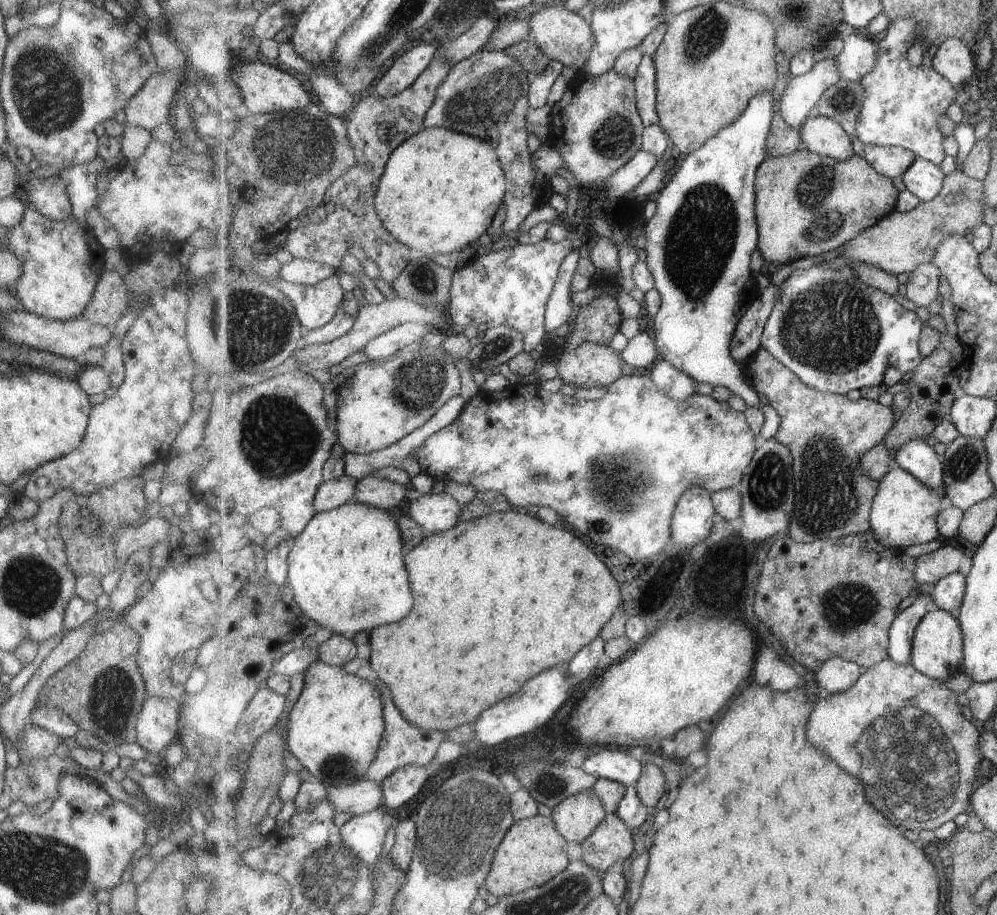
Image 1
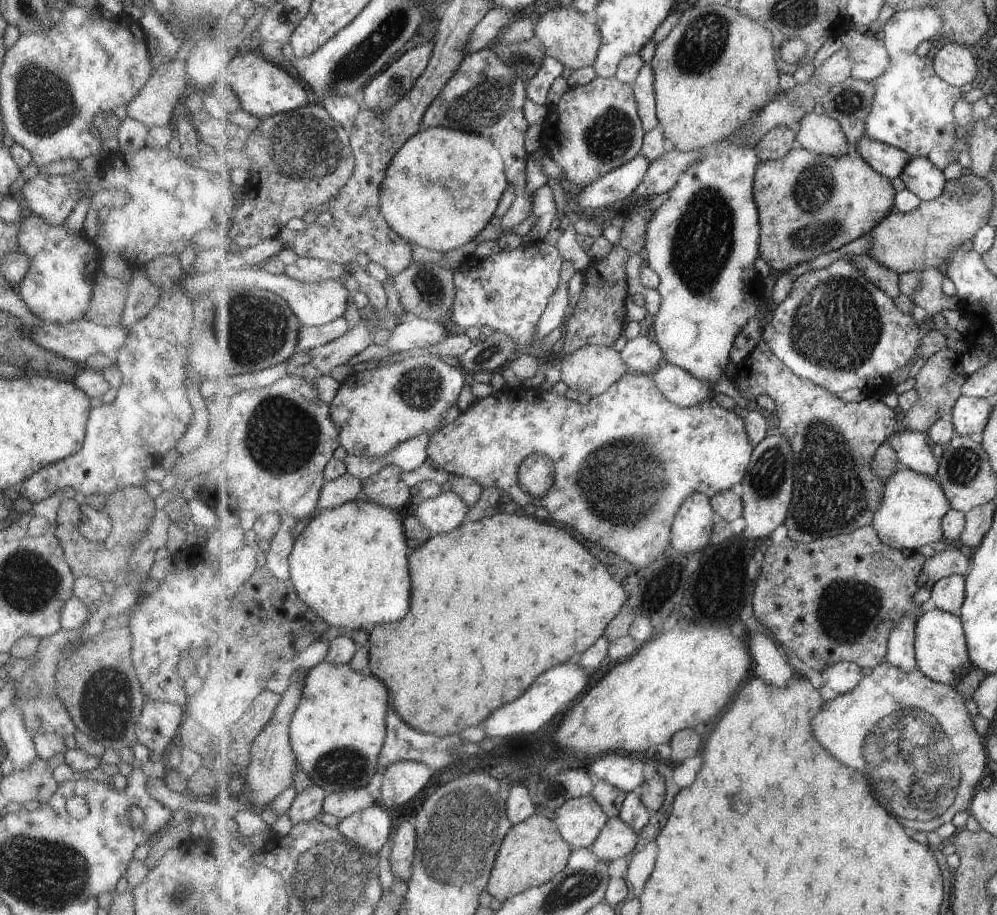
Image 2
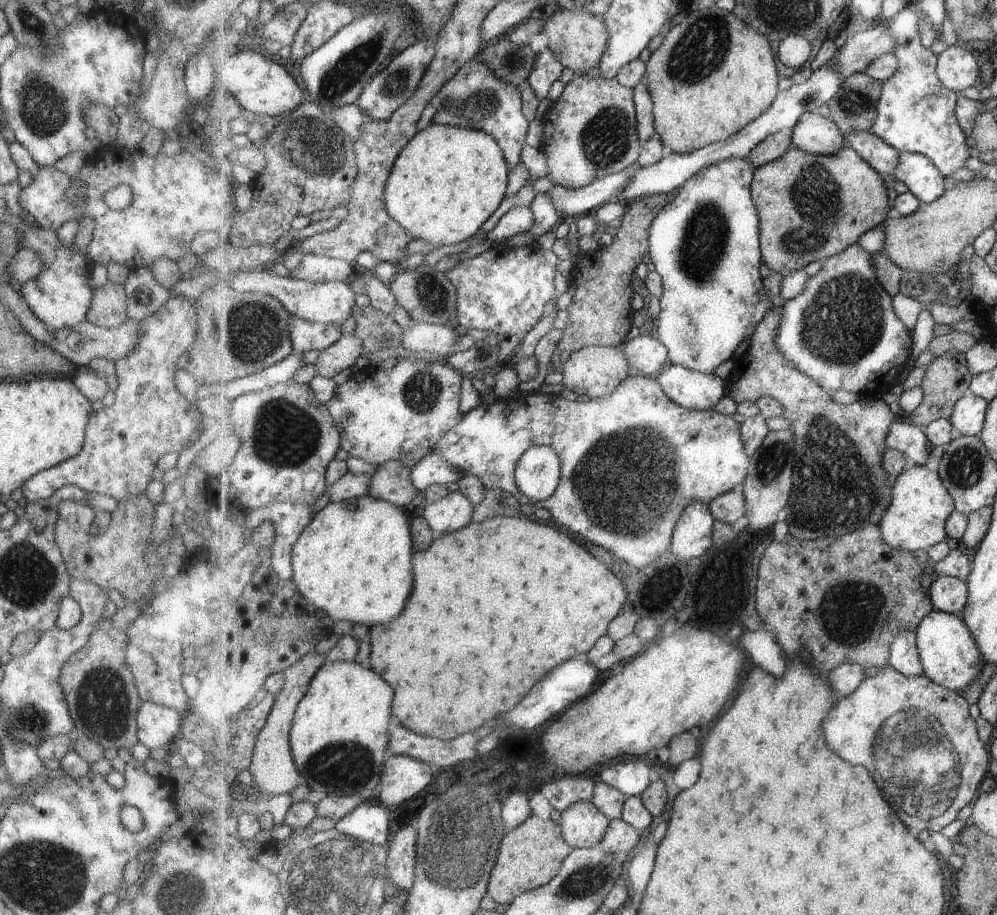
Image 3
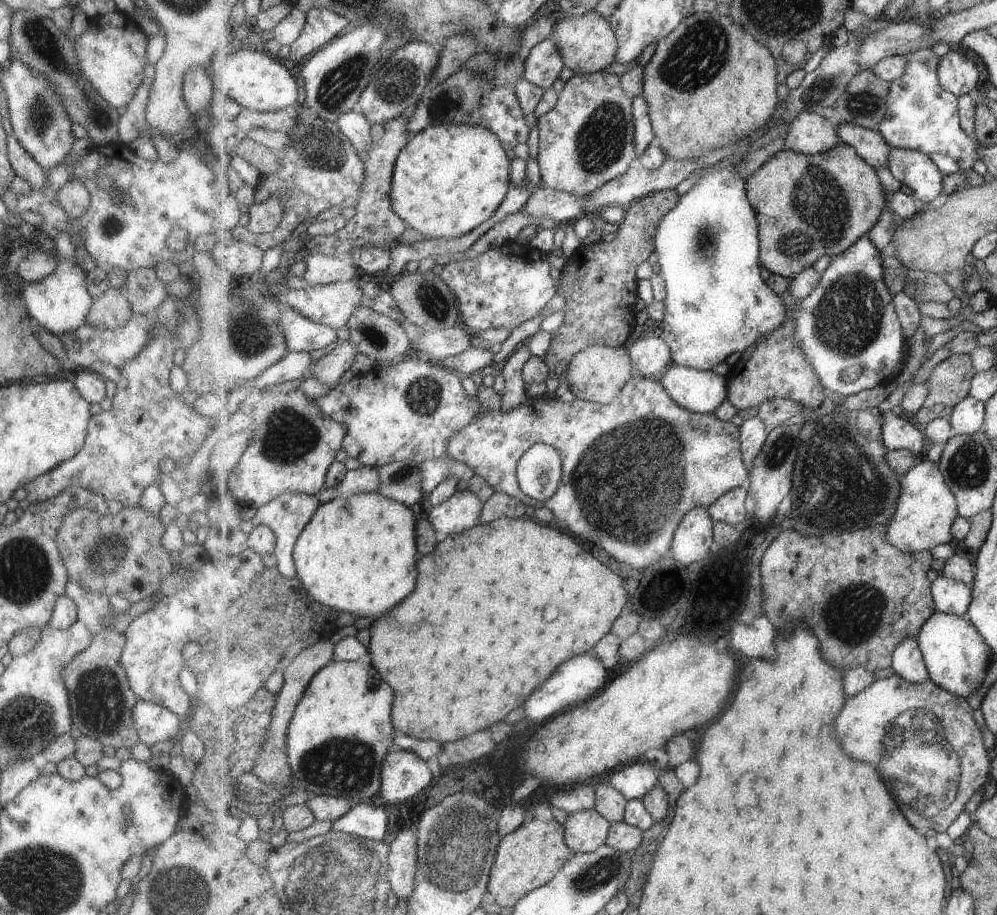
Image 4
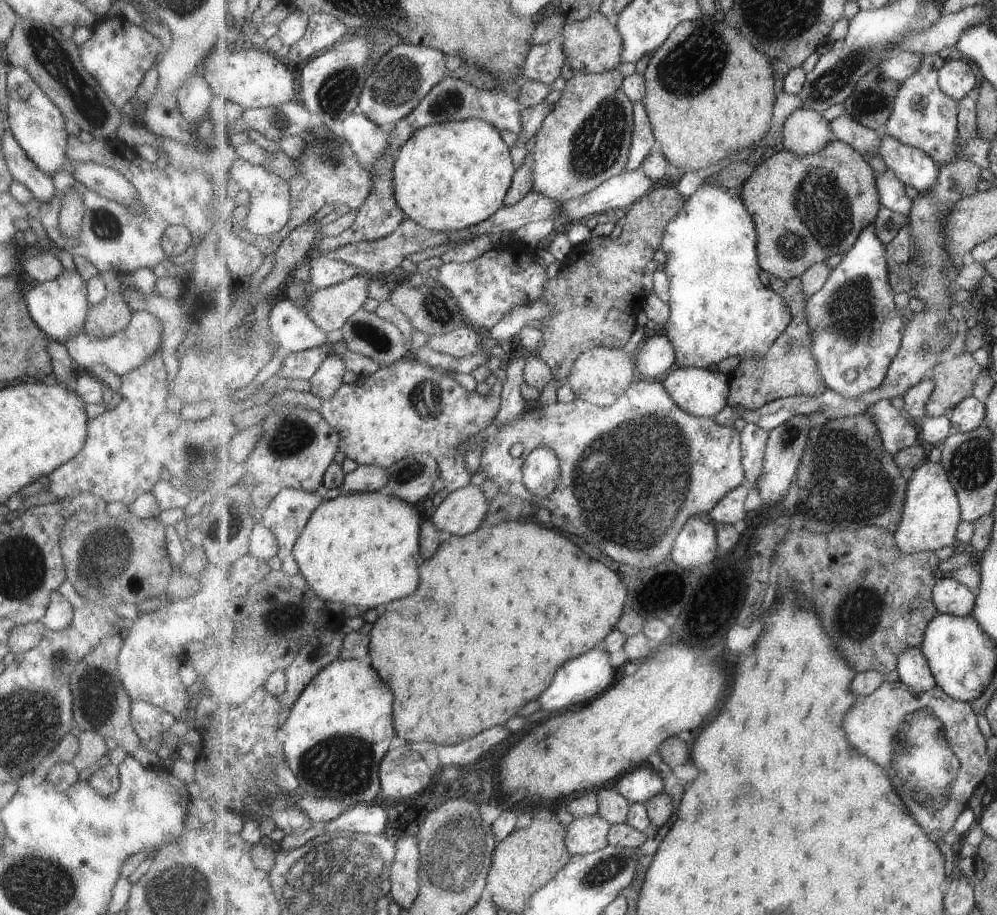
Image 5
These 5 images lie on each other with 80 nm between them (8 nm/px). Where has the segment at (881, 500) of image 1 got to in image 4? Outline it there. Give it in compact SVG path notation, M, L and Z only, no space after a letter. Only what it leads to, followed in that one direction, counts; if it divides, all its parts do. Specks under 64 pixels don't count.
M921 459L901 478L898 512L887 526L888 541L903 552L914 553L933 550L939 544L953 540L952 528L958 513L958 499L950 489L940 463Z

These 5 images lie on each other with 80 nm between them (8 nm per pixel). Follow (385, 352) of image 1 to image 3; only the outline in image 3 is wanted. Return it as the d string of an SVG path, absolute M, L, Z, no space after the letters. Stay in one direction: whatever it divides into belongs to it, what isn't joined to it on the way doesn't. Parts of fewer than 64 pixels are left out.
M411 319L410 327L404 329L402 346L409 353L419 350L427 350L436 352L439 356L449 356L458 352L458 340L461 336L457 335L455 323L451 325L432 325L427 323L418 323Z

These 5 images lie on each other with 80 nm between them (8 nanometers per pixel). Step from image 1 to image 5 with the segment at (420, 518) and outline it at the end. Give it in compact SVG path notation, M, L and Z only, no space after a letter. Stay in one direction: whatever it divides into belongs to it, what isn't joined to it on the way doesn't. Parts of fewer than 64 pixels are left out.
M467 485L446 496L430 519L451 535L468 535L485 524L491 503L479 485Z

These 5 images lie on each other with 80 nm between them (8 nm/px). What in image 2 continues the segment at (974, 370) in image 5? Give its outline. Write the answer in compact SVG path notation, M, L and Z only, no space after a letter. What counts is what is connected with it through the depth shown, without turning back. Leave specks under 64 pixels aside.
M947 348L934 354L925 362L916 376L914 388L918 390L920 399L911 410L906 412L899 429L901 431L921 431L927 434L931 426L938 420L951 421L955 403L963 396L962 388L968 378L969 374L962 365L960 353Z

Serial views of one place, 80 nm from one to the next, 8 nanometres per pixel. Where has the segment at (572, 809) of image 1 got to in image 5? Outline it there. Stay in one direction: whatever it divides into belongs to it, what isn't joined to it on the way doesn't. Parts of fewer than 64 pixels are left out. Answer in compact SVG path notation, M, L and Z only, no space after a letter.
M599 814L574 819L566 831L566 845L570 853L575 855L586 855L597 852L610 844L610 828L612 824Z

